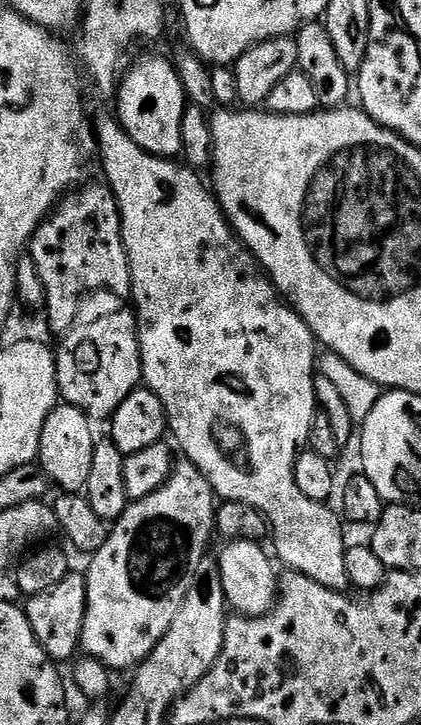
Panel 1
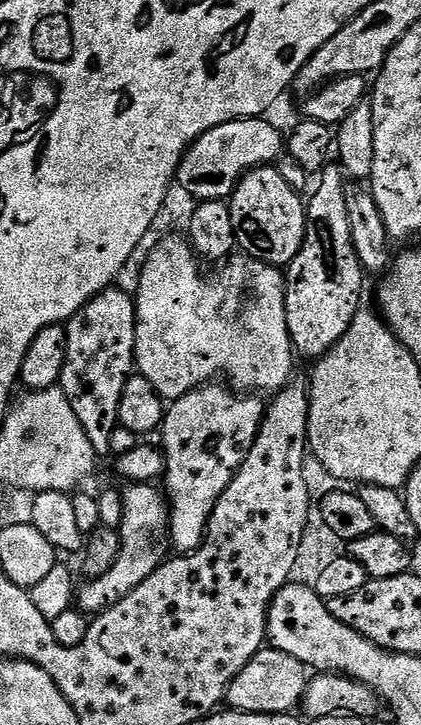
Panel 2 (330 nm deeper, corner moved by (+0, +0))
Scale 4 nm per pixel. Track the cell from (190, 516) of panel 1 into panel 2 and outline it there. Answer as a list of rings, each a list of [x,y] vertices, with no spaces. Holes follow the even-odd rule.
[[[209,382],[204,387],[196,388],[182,398],[171,401],[164,414],[162,488],[170,509],[170,544],[180,554],[194,552],[204,543],[212,511],[216,509],[216,503],[222,498],[226,486],[230,486],[230,482],[238,474],[248,451],[260,435],[260,424],[264,420],[266,404],[265,401],[260,401],[263,399],[259,395],[237,394],[231,387],[219,388],[218,385],[219,383]]]

